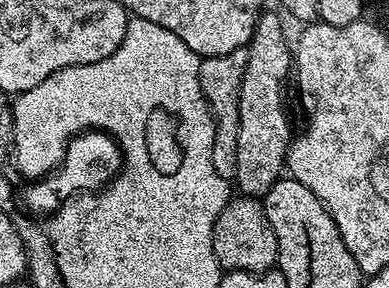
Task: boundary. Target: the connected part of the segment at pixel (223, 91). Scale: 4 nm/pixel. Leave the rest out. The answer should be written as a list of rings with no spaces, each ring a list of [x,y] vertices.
[[[247,48],[230,50],[230,54],[205,56],[198,66],[198,82],[212,112],[212,121],[216,124],[214,130],[214,150],[210,150],[210,158],[214,158],[214,170],[222,174],[222,178],[232,182],[236,179],[238,170],[238,106],[242,90],[242,74],[246,74],[248,61]]]

